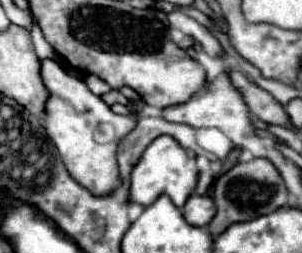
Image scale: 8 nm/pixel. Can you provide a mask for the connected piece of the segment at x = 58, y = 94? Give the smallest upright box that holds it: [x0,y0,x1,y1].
[40,60,136,194]

